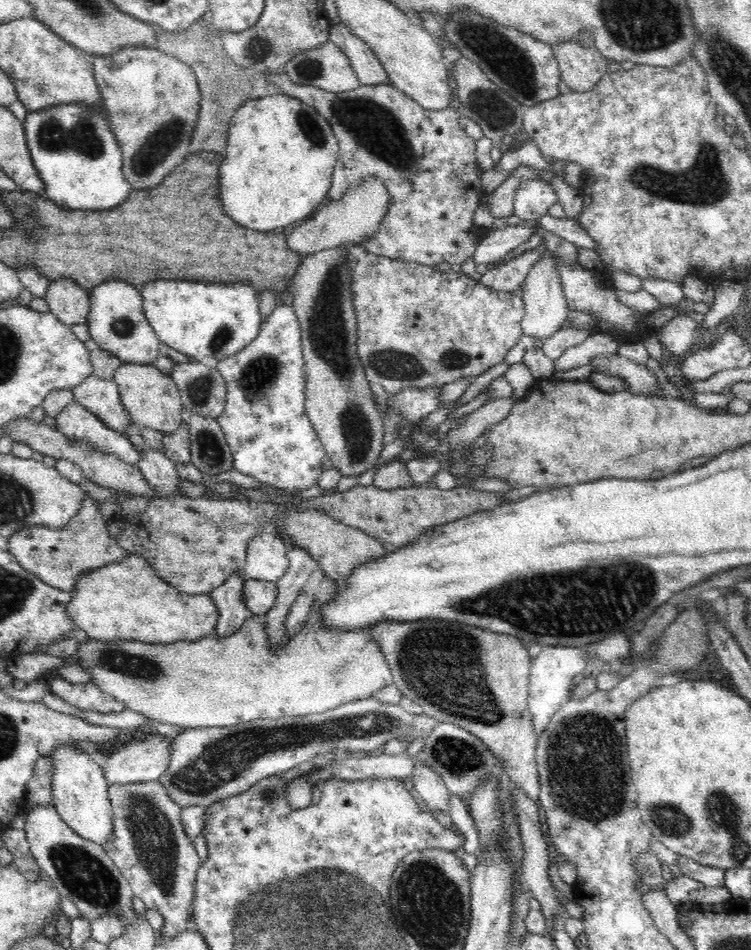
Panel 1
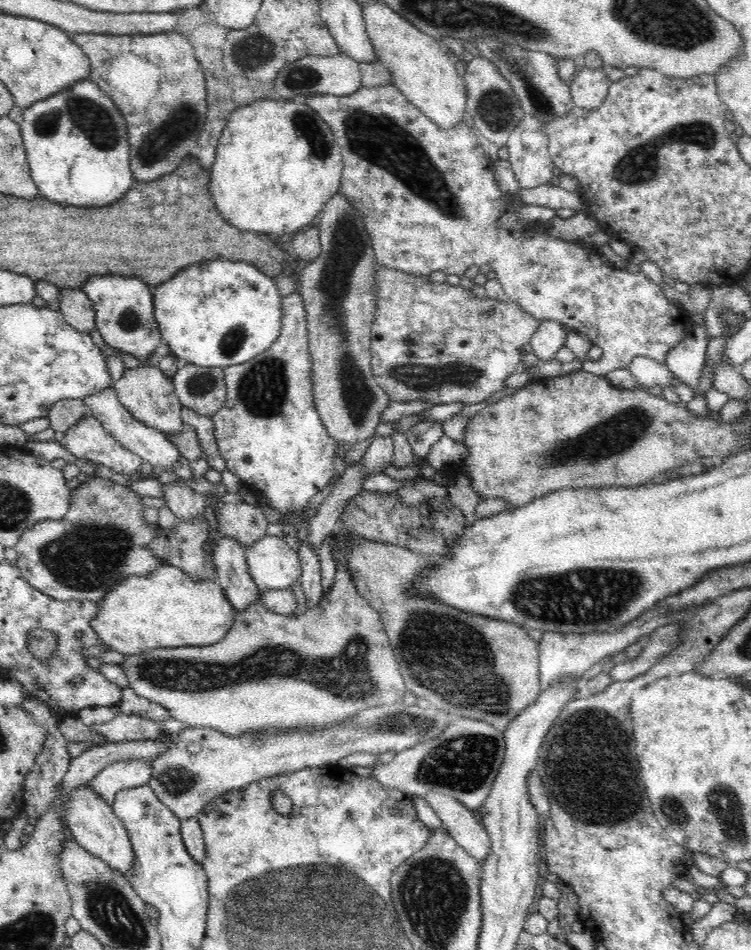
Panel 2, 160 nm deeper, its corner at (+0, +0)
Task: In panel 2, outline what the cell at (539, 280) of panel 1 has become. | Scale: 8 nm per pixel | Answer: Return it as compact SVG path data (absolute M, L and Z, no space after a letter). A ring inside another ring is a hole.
M547 318L540 320L540 326L530 338L530 345L533 353L538 356L540 365L548 360L554 360L554 354L558 352L558 348L564 346L568 332L564 330L563 325L561 322Z

